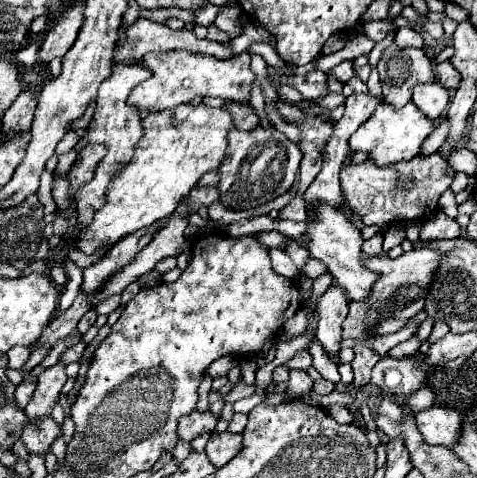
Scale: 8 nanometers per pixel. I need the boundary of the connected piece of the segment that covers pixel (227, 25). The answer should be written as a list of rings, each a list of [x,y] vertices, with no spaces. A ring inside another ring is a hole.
[[[226,5],[226,7],[220,7],[218,11],[218,17],[216,17],[216,27],[226,31],[230,37],[238,37],[242,33],[240,25],[238,25],[238,19],[242,15],[242,9],[238,5]]]

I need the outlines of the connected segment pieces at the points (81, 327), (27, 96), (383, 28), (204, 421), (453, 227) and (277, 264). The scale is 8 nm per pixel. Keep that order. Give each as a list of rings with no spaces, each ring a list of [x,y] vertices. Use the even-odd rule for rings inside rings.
[[[94,309],[88,311],[78,322],[77,330],[84,335],[88,331],[88,329],[94,325],[97,317],[98,315],[96,311],[94,311]]]
[[[24,89],[2,117],[6,133],[28,131],[32,125],[36,105],[38,105],[38,91],[36,89]]]
[[[368,21],[368,23],[364,23],[364,35],[372,41],[382,41],[390,31],[396,31],[396,27],[392,23],[386,23],[386,21]]]
[[[192,411],[190,415],[184,415],[180,421],[178,421],[178,439],[184,441],[184,443],[190,443],[194,441],[198,435],[202,433],[210,433],[214,427],[216,427],[218,419],[208,411],[208,413],[198,413],[198,411]]]
[[[438,211],[436,215],[432,215],[430,219],[424,221],[420,237],[424,241],[428,241],[428,239],[454,239],[454,237],[460,237],[460,225],[456,223],[456,219],[450,219],[442,211]]]
[[[269,248],[269,255],[273,269],[278,274],[289,279],[297,279],[299,277],[300,272],[297,266],[286,252],[277,248]]]

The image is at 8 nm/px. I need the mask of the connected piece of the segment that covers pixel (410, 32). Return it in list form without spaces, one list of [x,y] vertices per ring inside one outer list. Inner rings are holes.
[[[400,27],[398,28],[394,42],[403,48],[414,47],[414,48],[423,48],[424,41],[422,41],[422,35],[410,27]]]

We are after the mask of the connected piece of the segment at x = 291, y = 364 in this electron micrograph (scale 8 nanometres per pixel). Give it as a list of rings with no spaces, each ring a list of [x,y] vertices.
[[[302,349],[302,351],[298,351],[298,353],[286,363],[286,367],[288,367],[288,369],[302,369],[302,371],[306,371],[308,367],[312,367],[312,357],[310,357],[310,353],[308,353],[306,349]]]

